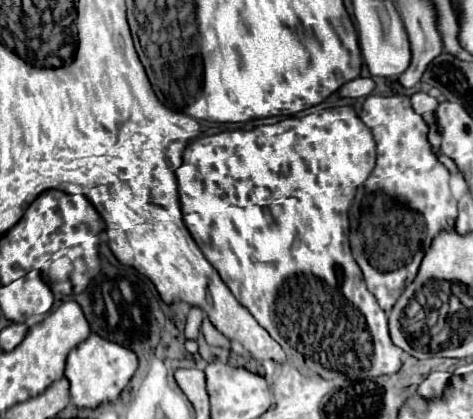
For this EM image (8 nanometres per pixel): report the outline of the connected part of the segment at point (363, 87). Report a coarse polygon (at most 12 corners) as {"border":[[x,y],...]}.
{"border":[[355,78],[339,88],[339,98],[363,98],[373,92],[371,78]]}

